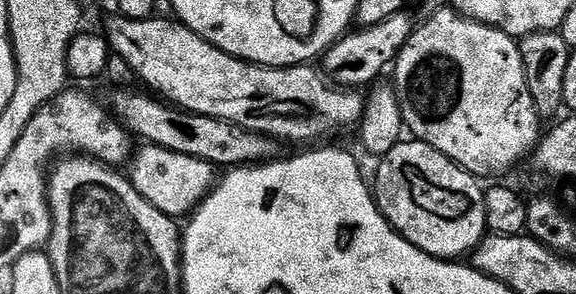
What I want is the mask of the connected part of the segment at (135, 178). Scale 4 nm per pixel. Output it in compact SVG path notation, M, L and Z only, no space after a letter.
M146 144L141 148L143 150L139 154L137 151L133 155L134 167L128 170L128 177L134 183L136 192L140 192L140 196L144 196L148 204L160 208L160 212L164 212L169 218L178 220L181 219L181 214L189 215L211 189L216 178L215 167L199 158L184 156L180 152L172 152L159 146Z

